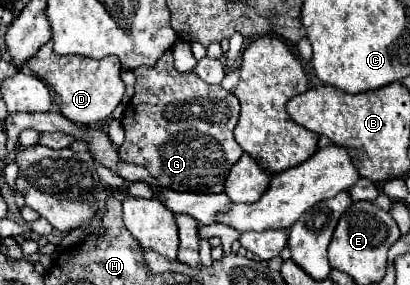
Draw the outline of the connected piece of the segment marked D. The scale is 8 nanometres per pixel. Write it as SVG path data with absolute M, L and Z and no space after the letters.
M49 41L43 45L35 57L27 61L27 67L41 77L45 83L49 83L55 91L55 103L59 105L61 115L75 123L83 125L95 125L99 121L105 121L111 117L115 107L121 103L125 85L121 81L121 63L117 57L109 55L103 59L91 59L83 55L55 55L53 53L53 43Z

